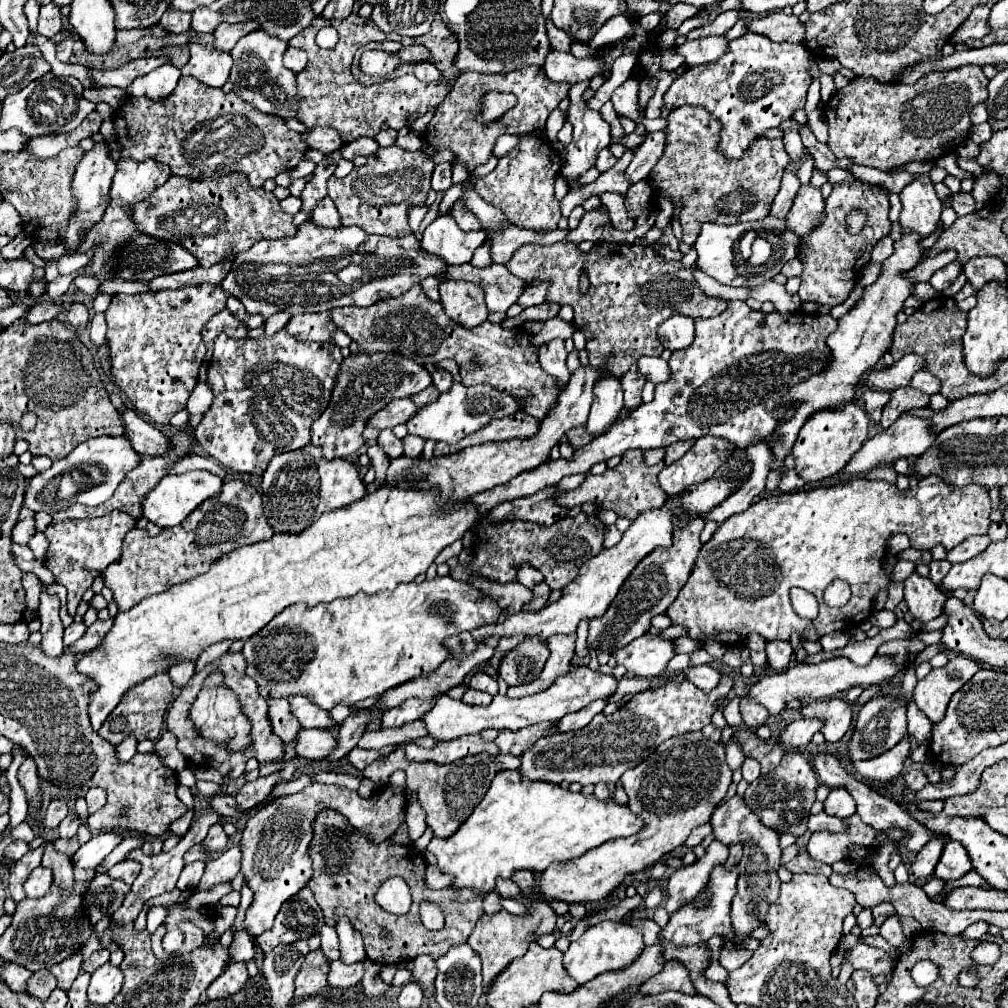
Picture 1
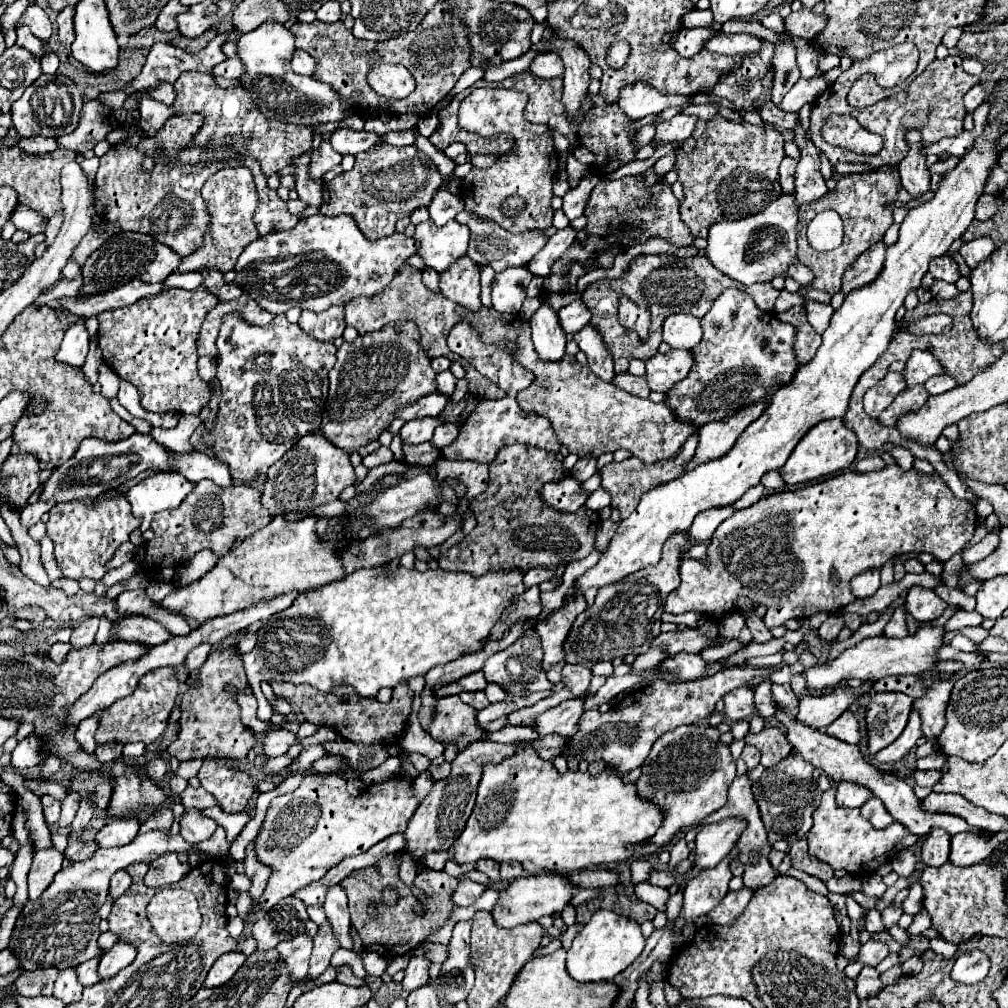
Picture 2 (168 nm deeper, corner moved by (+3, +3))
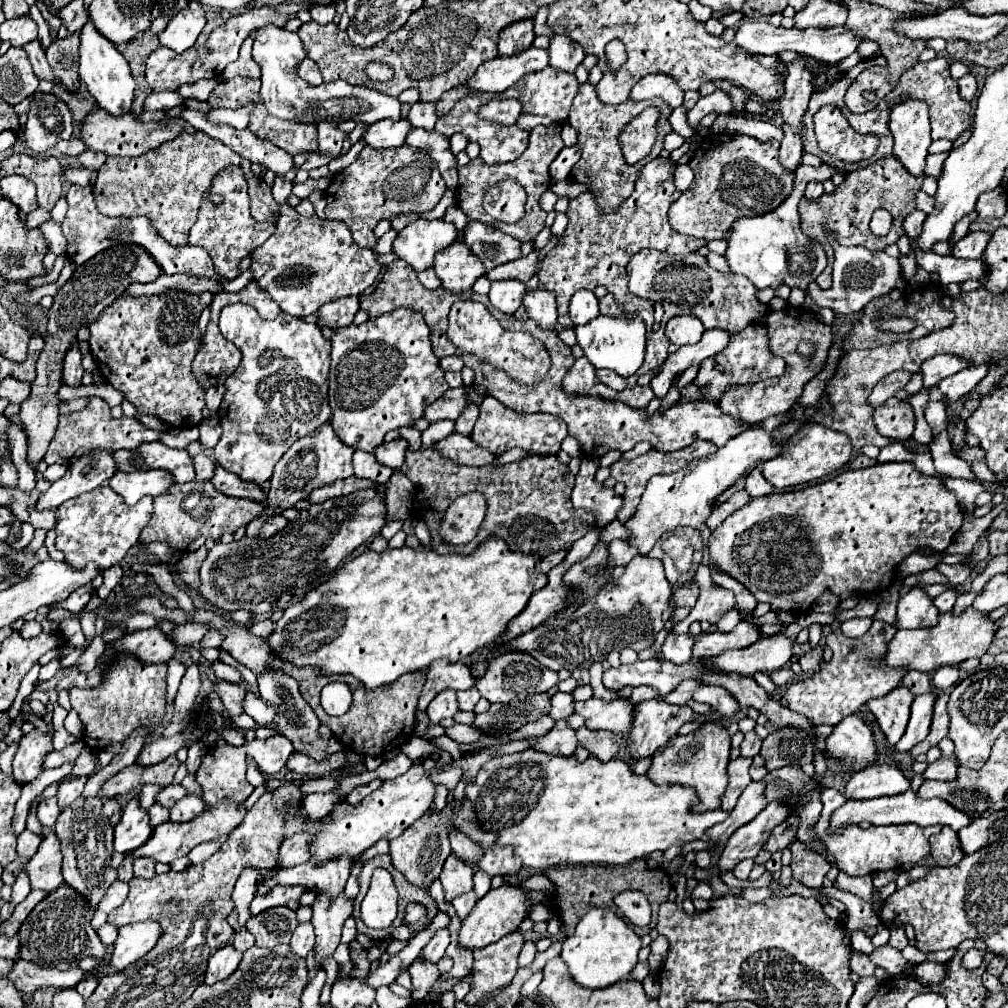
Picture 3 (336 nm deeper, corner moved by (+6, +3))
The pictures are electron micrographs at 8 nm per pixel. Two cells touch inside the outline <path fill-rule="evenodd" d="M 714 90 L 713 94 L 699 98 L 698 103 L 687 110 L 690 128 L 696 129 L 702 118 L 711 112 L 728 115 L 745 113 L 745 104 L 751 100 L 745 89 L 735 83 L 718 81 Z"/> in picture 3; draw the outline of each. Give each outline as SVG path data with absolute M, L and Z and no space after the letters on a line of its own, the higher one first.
M718 81L716 82L716 86L714 86L714 90L722 90L729 93L731 101L733 102L733 108L736 114L744 114L745 113L745 104L750 99L750 94L745 89L742 89L740 86L735 85L735 83L731 83L728 81Z
M716 90L713 94L709 94L709 96L699 98L698 103L691 110L687 110L687 121L690 128L696 129L702 118L711 112L728 115L736 114L729 93Z

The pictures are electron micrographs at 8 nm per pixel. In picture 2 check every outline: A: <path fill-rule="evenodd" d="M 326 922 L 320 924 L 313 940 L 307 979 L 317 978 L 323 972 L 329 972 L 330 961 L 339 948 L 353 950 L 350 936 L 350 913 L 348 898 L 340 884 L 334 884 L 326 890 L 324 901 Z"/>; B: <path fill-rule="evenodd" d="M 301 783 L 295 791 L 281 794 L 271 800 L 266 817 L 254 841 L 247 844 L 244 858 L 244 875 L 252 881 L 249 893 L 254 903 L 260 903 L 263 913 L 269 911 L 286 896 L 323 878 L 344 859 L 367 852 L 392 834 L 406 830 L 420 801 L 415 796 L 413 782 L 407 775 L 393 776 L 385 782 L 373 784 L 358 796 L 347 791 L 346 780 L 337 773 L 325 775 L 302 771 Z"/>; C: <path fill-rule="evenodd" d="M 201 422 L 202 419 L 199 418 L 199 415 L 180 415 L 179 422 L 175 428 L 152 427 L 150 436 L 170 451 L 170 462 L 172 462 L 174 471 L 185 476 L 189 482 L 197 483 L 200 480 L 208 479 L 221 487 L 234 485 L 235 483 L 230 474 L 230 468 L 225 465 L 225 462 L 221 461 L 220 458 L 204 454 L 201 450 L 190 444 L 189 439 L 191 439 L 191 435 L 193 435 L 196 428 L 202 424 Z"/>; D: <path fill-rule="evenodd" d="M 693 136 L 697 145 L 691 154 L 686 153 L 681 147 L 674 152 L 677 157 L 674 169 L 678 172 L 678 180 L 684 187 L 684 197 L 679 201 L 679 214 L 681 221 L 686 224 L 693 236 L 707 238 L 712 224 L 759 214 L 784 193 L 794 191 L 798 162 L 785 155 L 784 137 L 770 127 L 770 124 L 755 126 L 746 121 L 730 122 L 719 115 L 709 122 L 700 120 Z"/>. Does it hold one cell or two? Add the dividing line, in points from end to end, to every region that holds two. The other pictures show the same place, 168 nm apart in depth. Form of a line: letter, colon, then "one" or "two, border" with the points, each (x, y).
A: two, border (326, 921), (331, 924), (332, 931), (340, 943), (340, 947)
B: two, border (254, 841), (253, 848), (258, 859), (271, 869), (259, 899), (260, 902)
C: two, border (198, 450), (189, 453), (170, 451)
D: two, border (785, 155), (778, 167), (778, 180), (784, 192)

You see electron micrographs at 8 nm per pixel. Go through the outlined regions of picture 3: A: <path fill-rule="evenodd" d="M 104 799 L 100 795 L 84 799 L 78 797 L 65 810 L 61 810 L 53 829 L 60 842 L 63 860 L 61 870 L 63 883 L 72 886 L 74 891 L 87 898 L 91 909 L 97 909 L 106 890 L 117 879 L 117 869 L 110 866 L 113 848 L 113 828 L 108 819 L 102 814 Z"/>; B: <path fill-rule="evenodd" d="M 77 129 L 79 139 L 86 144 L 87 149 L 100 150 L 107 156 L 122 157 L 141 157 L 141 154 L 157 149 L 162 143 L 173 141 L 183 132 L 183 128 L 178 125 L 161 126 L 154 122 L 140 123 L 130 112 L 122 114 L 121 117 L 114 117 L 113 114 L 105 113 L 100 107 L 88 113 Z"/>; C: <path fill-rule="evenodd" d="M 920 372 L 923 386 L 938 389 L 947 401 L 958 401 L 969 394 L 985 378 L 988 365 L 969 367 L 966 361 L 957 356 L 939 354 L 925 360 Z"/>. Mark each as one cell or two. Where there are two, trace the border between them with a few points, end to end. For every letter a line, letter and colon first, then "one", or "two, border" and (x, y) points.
A: one
B: one
C: two, border (967, 366), (944, 377), (931, 387)

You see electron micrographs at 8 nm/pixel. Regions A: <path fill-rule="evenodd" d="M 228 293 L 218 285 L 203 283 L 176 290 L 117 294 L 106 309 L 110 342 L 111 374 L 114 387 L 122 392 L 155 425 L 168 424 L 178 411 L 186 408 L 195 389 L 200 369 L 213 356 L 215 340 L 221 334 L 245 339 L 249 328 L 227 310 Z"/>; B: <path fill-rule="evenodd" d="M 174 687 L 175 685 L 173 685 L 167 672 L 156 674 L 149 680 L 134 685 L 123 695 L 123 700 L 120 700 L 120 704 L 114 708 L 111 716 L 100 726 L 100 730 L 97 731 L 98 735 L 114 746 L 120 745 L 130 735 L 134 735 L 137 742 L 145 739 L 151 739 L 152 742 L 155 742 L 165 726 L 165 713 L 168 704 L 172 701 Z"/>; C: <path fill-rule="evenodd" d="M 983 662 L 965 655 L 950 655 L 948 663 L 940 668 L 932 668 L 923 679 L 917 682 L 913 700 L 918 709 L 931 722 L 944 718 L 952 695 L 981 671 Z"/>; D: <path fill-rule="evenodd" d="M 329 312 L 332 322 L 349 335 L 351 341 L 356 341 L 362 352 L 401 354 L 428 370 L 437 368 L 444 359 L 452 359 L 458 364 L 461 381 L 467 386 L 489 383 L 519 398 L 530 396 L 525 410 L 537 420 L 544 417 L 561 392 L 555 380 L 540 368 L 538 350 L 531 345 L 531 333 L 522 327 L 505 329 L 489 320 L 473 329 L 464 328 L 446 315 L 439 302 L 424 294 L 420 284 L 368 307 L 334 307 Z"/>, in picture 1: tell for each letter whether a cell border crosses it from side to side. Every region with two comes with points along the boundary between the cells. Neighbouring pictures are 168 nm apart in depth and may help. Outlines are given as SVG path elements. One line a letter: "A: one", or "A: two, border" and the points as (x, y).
A: two, border (226, 309), (224, 308), (216, 312), (201, 329), (200, 334), (207, 356)
B: one
C: one
D: one

